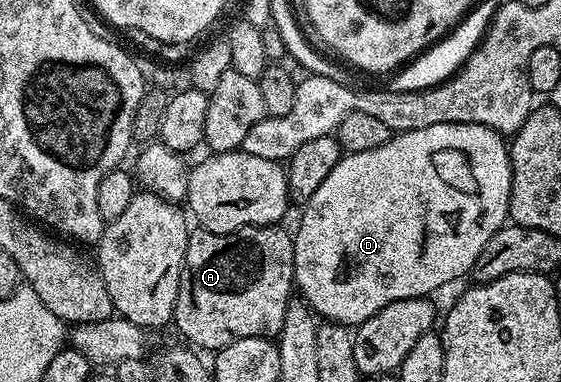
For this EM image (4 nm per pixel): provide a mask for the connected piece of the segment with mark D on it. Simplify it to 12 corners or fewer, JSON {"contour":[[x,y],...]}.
{"contour":[[436,123],[346,153],[294,283],[362,325],[465,278],[507,224],[510,151]]}

